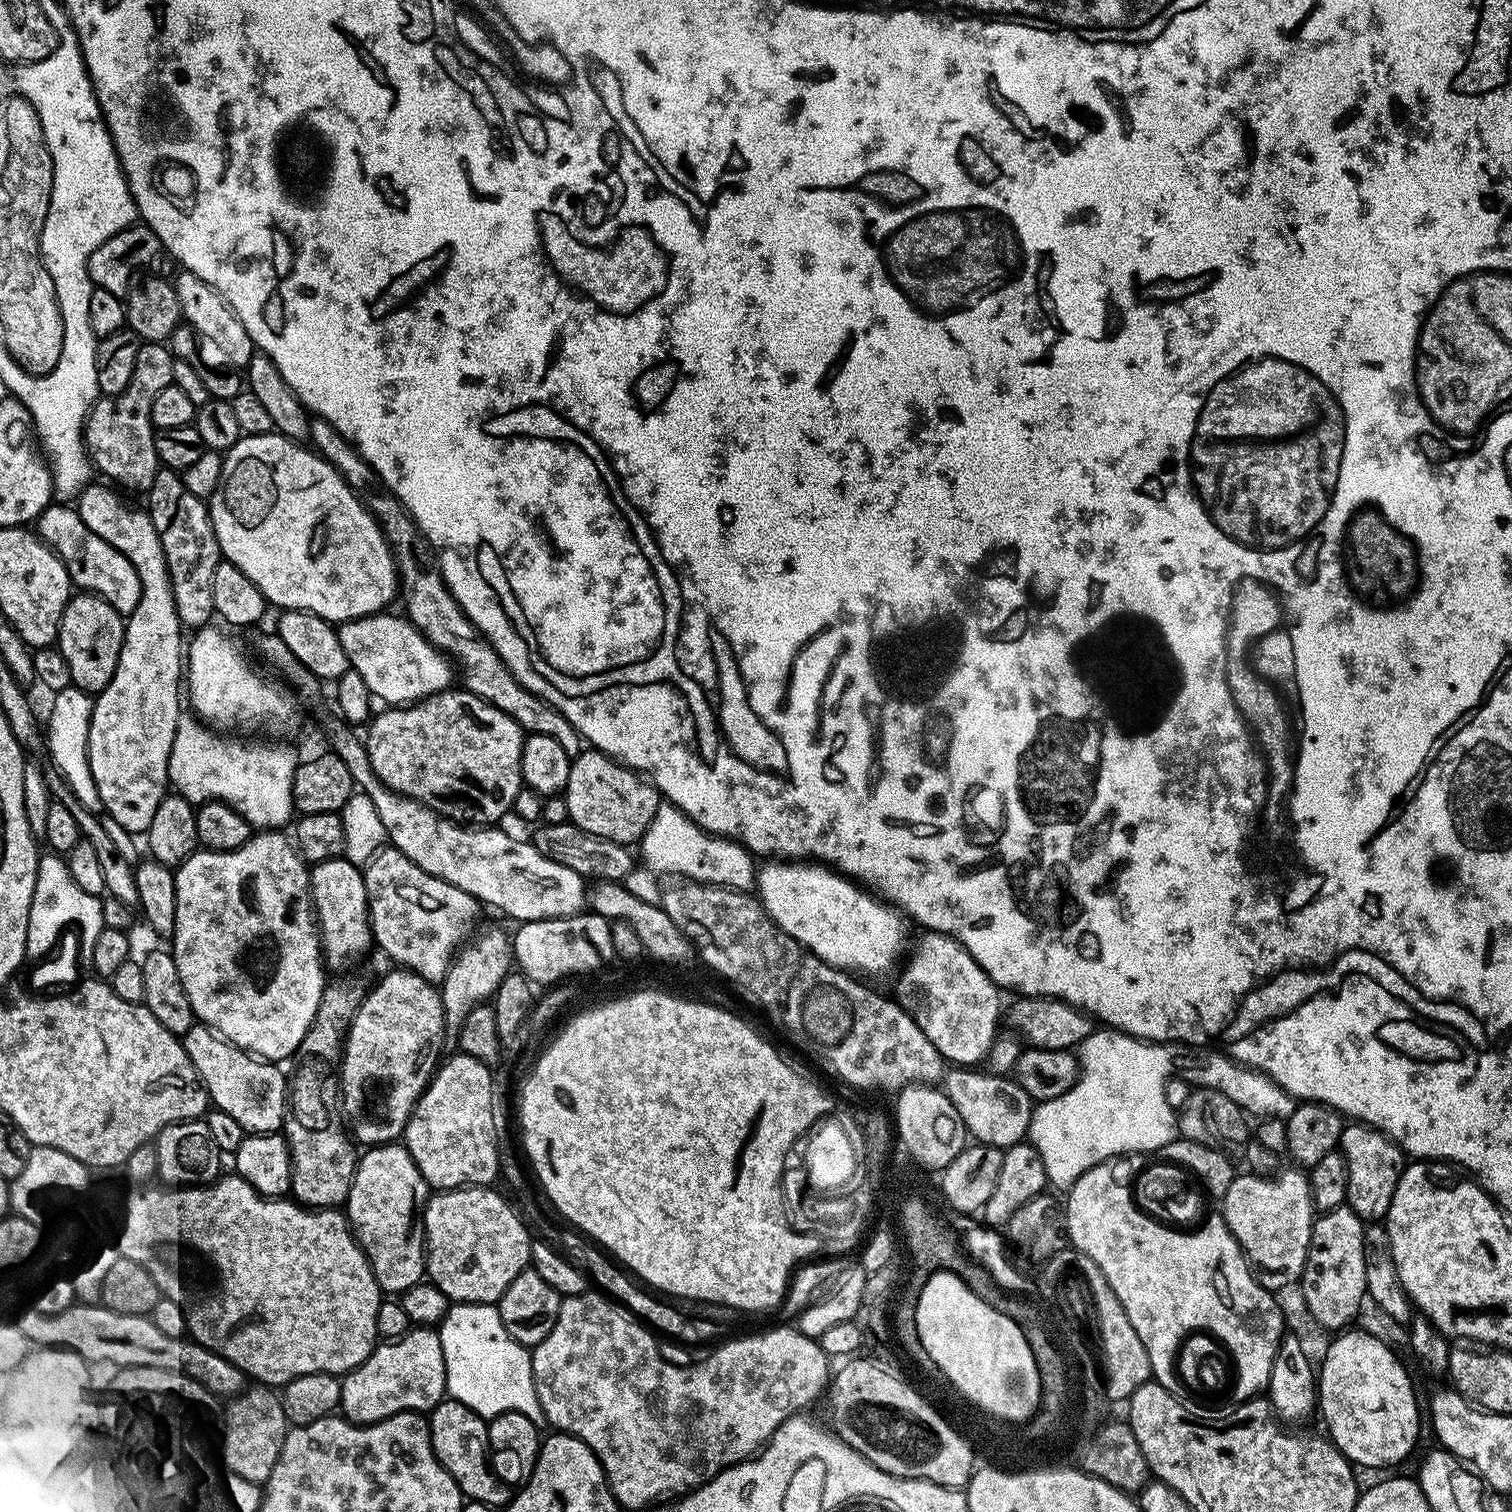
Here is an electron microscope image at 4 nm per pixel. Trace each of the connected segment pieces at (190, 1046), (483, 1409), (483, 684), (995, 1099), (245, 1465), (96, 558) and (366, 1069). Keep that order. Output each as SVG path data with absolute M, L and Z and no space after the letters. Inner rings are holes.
M199 1022L182 1037L182 1043L208 1092L209 1101L219 1111L230 1114L248 1134L279 1133L283 1129L284 1118L288 1115L290 1084L275 1063L244 1051Z
M453 1303L440 1321L438 1331L446 1366L446 1392L451 1399L462 1402L462 1406L470 1406L474 1414L485 1418L501 1416L503 1412L517 1412L526 1414L526 1418L530 1418L530 1422L538 1426L548 1424L546 1414L538 1402L538 1394L534 1390L531 1351L510 1338L506 1326L502 1326L500 1310L496 1304Z
M312 420L308 440L311 447L319 452L326 462L330 462L340 471L350 490L354 490L356 497L364 501L368 513L375 516L396 563L402 600L404 596L403 615L438 651L452 661L458 669L459 683L460 680L464 683L461 684L463 691L482 698L490 706L502 710L502 714L514 718L514 722L518 722L518 726L523 728L525 733L554 738L554 742L558 742L558 746L566 750L568 757L579 756L582 751L580 731L553 704L547 704L545 700L526 690L526 686L519 684L506 662L502 662L498 650L494 650L492 643L476 629L474 622L470 622L470 618L464 613L462 606L458 606L454 594L450 594L446 586L435 548L422 534L414 518L404 509L400 499L388 491L386 482L382 482L374 466L370 466L366 458L362 458L360 451L325 420Z
M952 1066L944 1073L942 1090L948 1095L950 1102L954 1102L954 1110L958 1110L958 1118L962 1118L964 1127L968 1129L968 1135L973 1141L1004 1148L1013 1138L1023 1137L1027 1133L1032 1121L1034 1102L1026 1094L1026 1090L1022 1090L1022 1086L1016 1084L1015 1079L993 1076L987 1070L973 1070L968 1066Z
M252 1386L231 1401L228 1413L222 1416L222 1460L225 1469L246 1478L250 1482L263 1485L278 1462L278 1454L290 1431L288 1416L279 1395L264 1386ZM256 1387L256 1388L252 1388Z
M53 502L34 522L34 531L52 551L58 554L60 561L66 566L70 574L73 585L79 591L93 592L96 596L101 596L114 610L118 610L121 616L127 618L132 615L132 611L138 606L140 595L142 594L142 582L138 578L138 570L106 538L98 538L86 522L82 522L79 511L75 507L67 508L67 503Z
M407 970L392 971L396 972L390 973L389 976L382 977L380 985L378 985L377 988L375 985L375 987L365 995L364 1001L360 1003L360 1009L356 1012L356 1016L352 1019L352 1025L348 1028L348 1037L344 1039L342 1055L338 1061L338 1092L339 1095L344 1095L342 1111L346 1117L347 1123L350 1125L351 1135L355 1137L361 1145L364 1143L364 1146L375 1146L385 1143L384 1120L407 1121L413 1106L419 1102L421 1094L424 1093L429 1080L432 1079L438 1065L441 1063L442 1055L440 1056L440 1047L445 1047L446 1044L444 1039L444 1007L440 1001L437 985L431 984L426 978L419 976L417 972L410 972Z

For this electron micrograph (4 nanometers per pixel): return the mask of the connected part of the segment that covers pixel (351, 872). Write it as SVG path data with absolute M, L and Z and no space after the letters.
M348 858L324 860L311 865L310 891L314 915L320 934L320 946L327 967L340 968L347 956L356 956L373 947L372 921L368 919L368 899L364 885L364 873L348 861Z

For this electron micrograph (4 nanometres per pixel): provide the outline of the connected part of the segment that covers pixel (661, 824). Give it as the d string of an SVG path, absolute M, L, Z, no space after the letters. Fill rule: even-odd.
M667 802L658 806L656 817L645 830L639 848L645 866L652 872L665 872L665 877L696 880L699 884L719 884L735 892L751 893L755 889L758 864L753 853L735 840L714 836L700 828L681 808Z

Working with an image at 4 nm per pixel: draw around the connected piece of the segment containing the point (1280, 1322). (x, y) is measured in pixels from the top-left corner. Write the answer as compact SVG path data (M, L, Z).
M1136 1154L1104 1160L1086 1170L1086 1174L1082 1174L1082 1178L1067 1189L1066 1236L1071 1247L1073 1244L1079 1255L1089 1256L1098 1270L1106 1274L1110 1290L1118 1294L1118 1302L1122 1302L1126 1318L1130 1318L1138 1338L1142 1338L1142 1346L1146 1346L1146 1354L1150 1354L1152 1380L1155 1383L1166 1390L1176 1388L1176 1380L1172 1380L1172 1348L1176 1348L1176 1340L1180 1340L1180 1332L1184 1332L1184 1328L1204 1324L1204 1328L1216 1328L1216 1332L1232 1344L1232 1352L1236 1352L1236 1364L1240 1364L1240 1384L1236 1384L1236 1396L1244 1396L1248 1401L1257 1399L1267 1389L1274 1358L1280 1349L1280 1341L1286 1335L1282 1310L1278 1310L1275 1295L1256 1281L1248 1258L1234 1234L1230 1234L1223 1215L1212 1220L1200 1236L1172 1236L1172 1232L1164 1232L1164 1228L1148 1224L1144 1216L1136 1216L1141 1205L1128 1204L1128 1176L1132 1176L1132 1168L1136 1168Z

